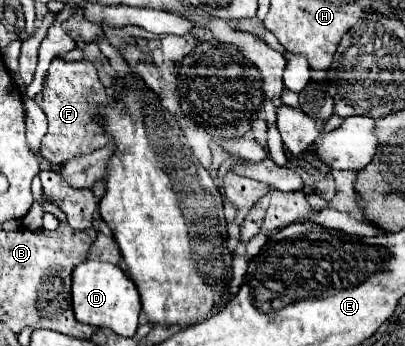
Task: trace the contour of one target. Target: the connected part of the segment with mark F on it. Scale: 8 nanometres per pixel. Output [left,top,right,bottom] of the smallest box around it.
[40,57,108,163]

